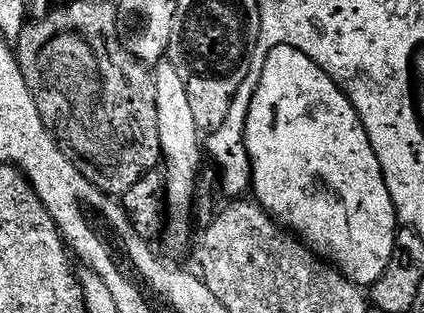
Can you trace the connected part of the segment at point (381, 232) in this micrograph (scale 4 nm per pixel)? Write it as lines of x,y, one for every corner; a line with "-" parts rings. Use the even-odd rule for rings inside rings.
277,45
265,57
261,81
252,95
244,143
251,159
250,190
258,203
276,223
294,233
320,259
331,264
349,282
370,288
377,282
385,265
393,257
397,220
393,197
385,185
377,153
371,151
369,137
355,131
339,131
334,135
327,126
336,119
343,123
355,115
353,105
342,91
301,49

